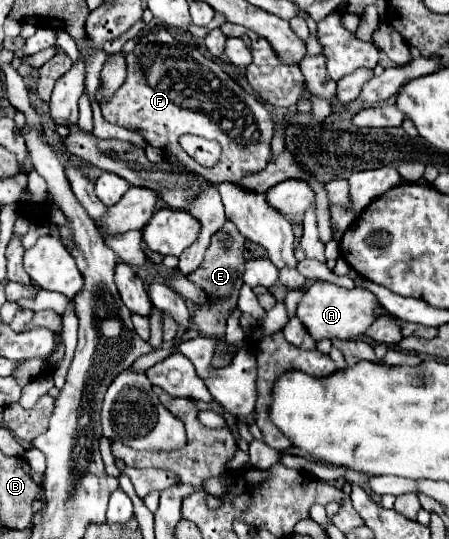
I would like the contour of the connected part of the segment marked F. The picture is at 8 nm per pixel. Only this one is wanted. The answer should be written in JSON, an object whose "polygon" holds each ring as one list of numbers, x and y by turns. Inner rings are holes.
{"polygon":[[167,30,145,34,139,42,139,54,127,54,127,80,101,110,107,122,139,130,149,146,159,148,213,184,241,180,245,174,263,170,273,160,271,112,245,92,213,58,203,56,197,48,179,44],[183,134,217,140,223,148,219,162,213,168,199,166,179,146,179,136]]}

